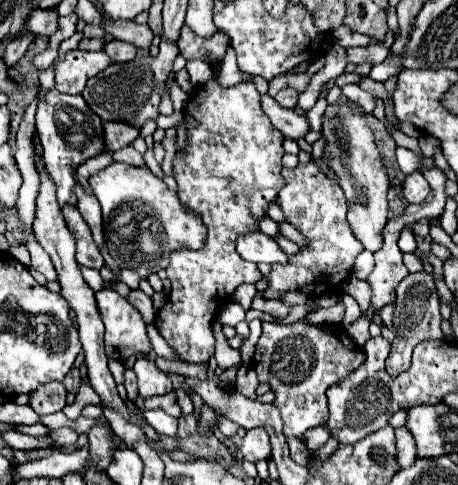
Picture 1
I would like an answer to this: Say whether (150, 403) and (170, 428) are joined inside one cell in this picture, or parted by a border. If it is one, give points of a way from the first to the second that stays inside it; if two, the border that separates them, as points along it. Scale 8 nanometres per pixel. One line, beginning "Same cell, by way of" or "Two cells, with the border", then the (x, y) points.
Two cells, with the border (144, 411), (159, 409), (169, 414), (169, 416), (174, 416), (178, 419)

